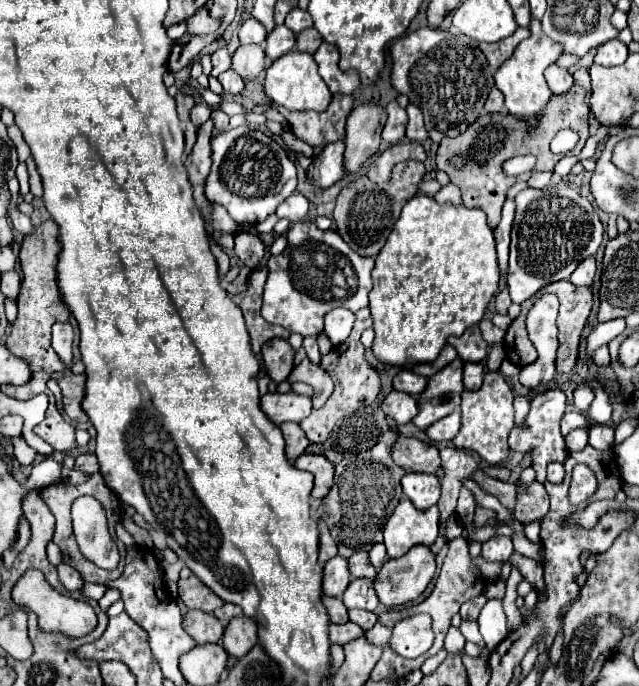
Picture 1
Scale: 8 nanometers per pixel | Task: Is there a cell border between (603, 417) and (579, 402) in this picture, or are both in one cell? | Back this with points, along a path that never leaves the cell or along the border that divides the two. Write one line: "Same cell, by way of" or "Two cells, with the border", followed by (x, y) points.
Two cells, with the border (581, 385), (588, 386), (588, 388), (591, 388), (595, 393), (595, 400), (592, 402), (587, 412)

